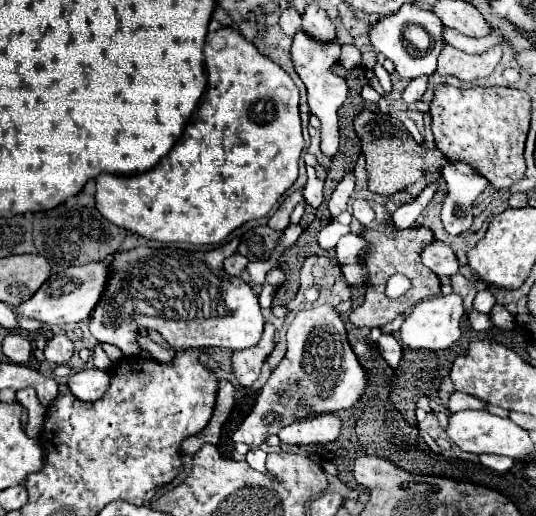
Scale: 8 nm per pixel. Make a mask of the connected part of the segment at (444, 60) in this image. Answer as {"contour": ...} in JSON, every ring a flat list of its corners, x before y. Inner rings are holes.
{"contour":[[450,45,444,47,444,51,438,57,438,73,450,73,462,81,474,81,488,77,498,61,502,59,502,49,494,47,488,49,482,55,468,55,464,51,458,51]]}

